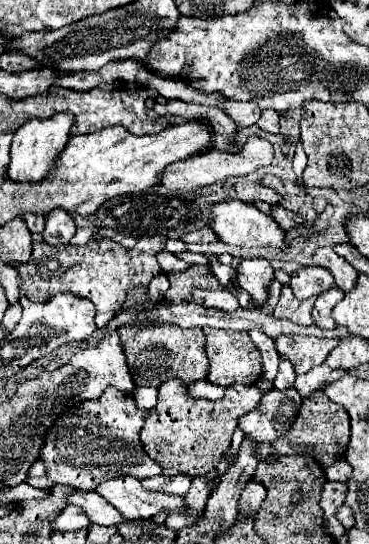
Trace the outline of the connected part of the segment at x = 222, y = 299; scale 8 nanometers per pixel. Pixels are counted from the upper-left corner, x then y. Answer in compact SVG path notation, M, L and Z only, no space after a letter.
M197 290L195 292L195 300L197 304L205 304L209 308L219 308L219 310L239 310L239 300L223 290L223 292L203 292L203 290Z

